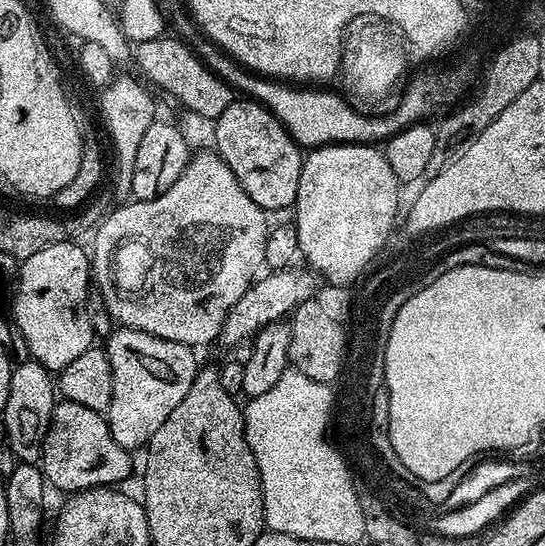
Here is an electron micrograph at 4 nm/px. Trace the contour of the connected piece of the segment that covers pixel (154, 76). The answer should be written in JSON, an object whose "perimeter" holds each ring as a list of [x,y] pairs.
{"perimeter":[[[163,36],[137,43],[132,50],[133,65],[138,65],[139,72],[156,89],[163,90],[170,98],[175,98],[184,109],[207,120],[218,118],[220,112],[224,112],[224,108],[228,108],[228,104],[235,101],[235,91],[214,74],[182,38],[171,37]]]}

